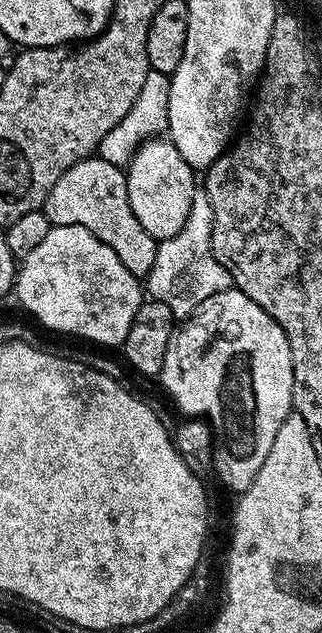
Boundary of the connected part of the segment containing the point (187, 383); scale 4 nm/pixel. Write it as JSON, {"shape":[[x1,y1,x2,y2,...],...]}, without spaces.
{"shape":[[236,289,207,297,182,323,185,324,174,330,167,345,159,382,169,390,178,409,185,411,181,413,203,417,209,424,213,434,213,471,221,478,222,485,234,493,246,491,271,450,279,425,293,411,293,370,287,337,266,311]]}

